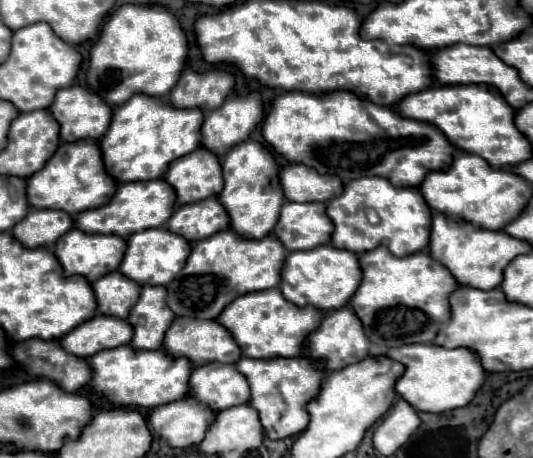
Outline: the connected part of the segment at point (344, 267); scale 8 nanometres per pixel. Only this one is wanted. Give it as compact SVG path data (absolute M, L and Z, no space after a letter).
M324 244L314 250L290 252L282 264L278 288L288 302L300 308L314 306L320 312L332 312L348 304L360 280L362 280L362 272L360 272L358 256L354 252L338 250L330 244Z

